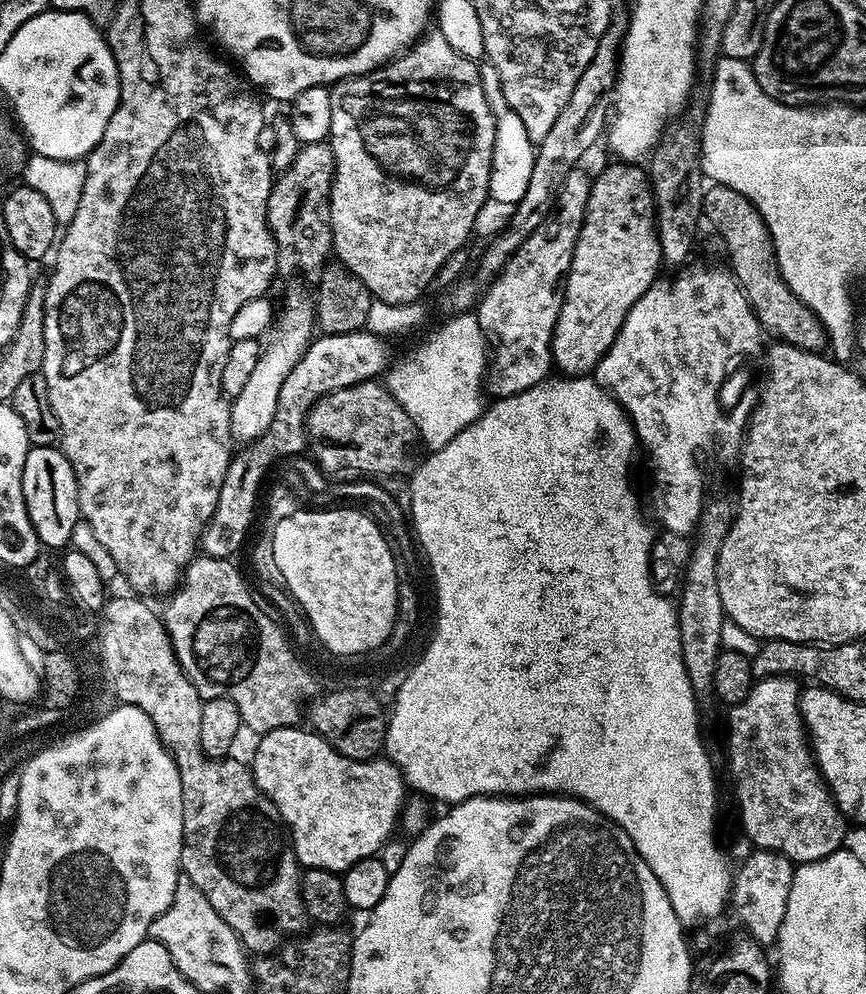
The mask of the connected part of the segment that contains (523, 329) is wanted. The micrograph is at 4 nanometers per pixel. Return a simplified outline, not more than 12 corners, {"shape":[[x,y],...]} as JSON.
{"shape":[[566,174],[474,315],[489,397],[549,379],[593,177]]}

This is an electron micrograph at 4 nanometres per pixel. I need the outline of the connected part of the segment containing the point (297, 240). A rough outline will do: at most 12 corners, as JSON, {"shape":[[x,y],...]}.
{"shape":[[331,143],[275,177],[268,228],[304,272],[332,251]]}

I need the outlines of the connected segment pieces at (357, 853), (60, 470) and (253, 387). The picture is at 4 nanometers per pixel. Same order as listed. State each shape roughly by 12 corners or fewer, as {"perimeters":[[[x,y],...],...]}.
{"perimeters":[[[304,726],[250,761],[305,869],[342,874],[397,831],[406,781]],[[32,446],[22,470],[30,522],[64,550],[81,523],[78,482],[56,446]],[[290,293],[242,394],[232,434],[266,434],[286,374],[314,339],[316,306]]]}

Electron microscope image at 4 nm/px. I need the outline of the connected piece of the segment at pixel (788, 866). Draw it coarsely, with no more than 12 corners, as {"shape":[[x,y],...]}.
{"shape":[[755,849],[733,875],[730,909],[751,939],[780,932],[794,866]]}

